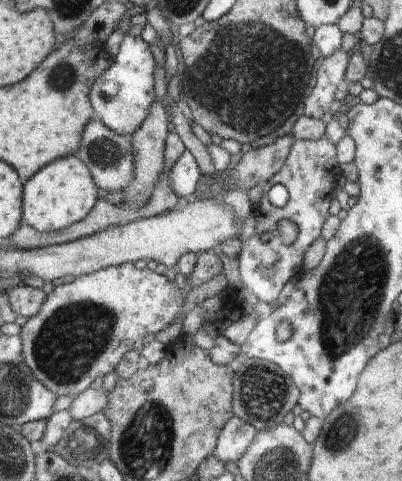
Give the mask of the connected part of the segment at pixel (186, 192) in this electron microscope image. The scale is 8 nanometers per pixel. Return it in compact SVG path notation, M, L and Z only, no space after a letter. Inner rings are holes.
M185 149L180 160L168 172L170 186L183 202L192 199L193 193L199 189L201 177L196 160L188 149Z

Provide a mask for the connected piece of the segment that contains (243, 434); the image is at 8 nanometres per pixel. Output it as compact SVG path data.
M234 417L223 427L220 432L219 444L216 447L215 456L226 464L238 463L238 460L246 454L248 447L251 446L254 436L256 436L256 428L251 424Z

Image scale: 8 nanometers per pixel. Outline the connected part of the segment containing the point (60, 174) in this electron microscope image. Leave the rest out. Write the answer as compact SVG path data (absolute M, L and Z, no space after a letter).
M76 154L56 159L24 183L24 220L34 230L53 232L82 220L98 200L92 173Z

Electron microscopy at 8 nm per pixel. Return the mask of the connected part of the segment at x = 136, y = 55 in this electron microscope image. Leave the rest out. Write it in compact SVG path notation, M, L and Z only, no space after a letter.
M124 35L118 54L112 57L112 64L95 80L91 88L91 106L94 118L116 134L132 134L147 118L154 103L154 58L150 46L142 37Z

